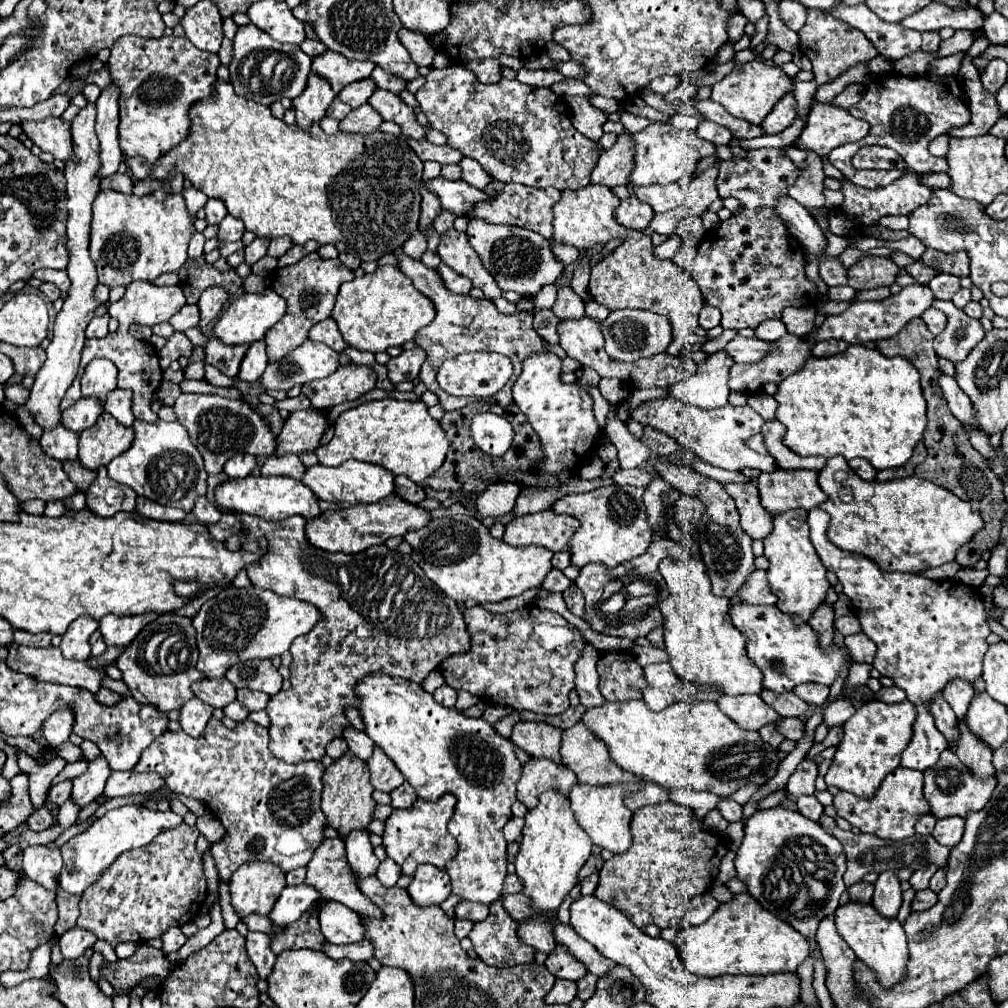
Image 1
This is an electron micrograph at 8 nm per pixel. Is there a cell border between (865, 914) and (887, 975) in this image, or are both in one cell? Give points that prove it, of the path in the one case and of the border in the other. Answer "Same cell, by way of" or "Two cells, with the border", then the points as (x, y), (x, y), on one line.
Same cell, by way of (877, 925), (875, 940)

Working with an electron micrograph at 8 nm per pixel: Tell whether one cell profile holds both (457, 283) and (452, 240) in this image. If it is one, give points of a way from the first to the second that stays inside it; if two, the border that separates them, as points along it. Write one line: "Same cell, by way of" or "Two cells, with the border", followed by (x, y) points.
Two cells, with the border (442, 262), (445, 265), (451, 267), (453, 271), (459, 273), (459, 275), (463, 275), (463, 277), (468, 277), (472, 281), (473, 288)

